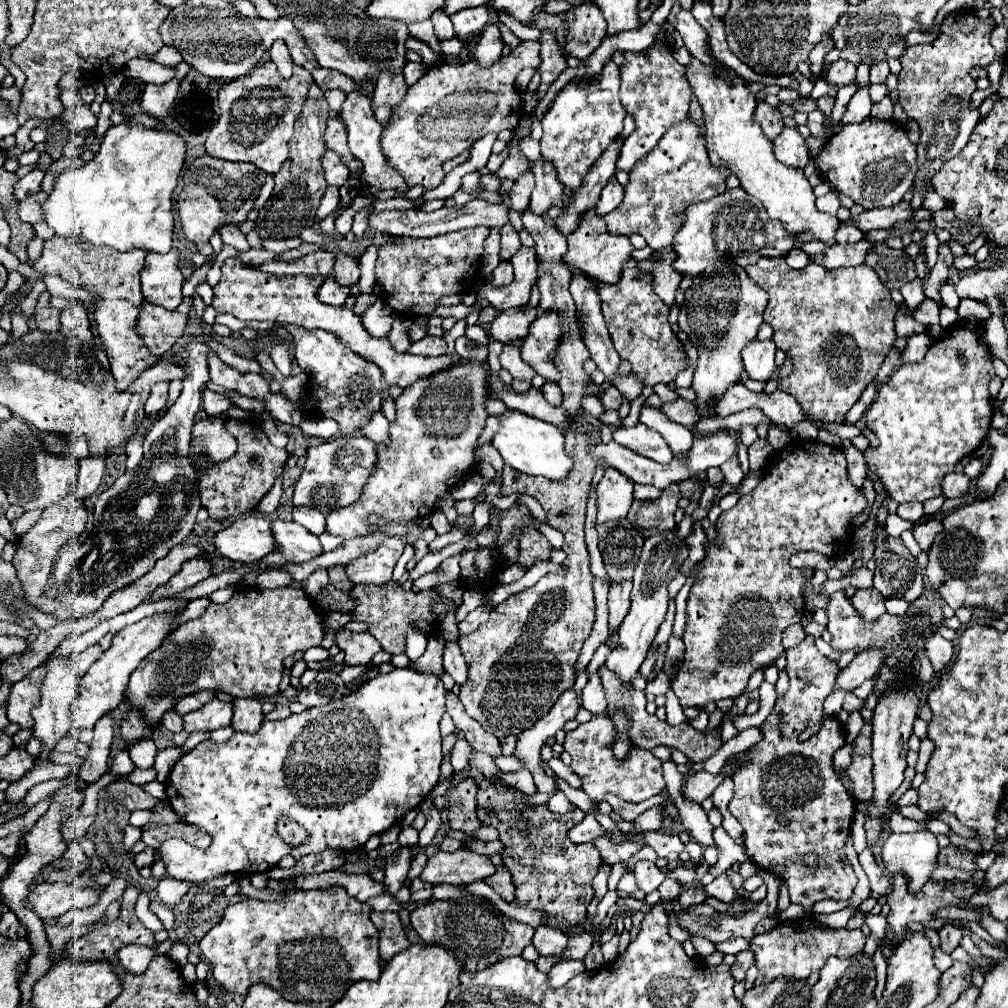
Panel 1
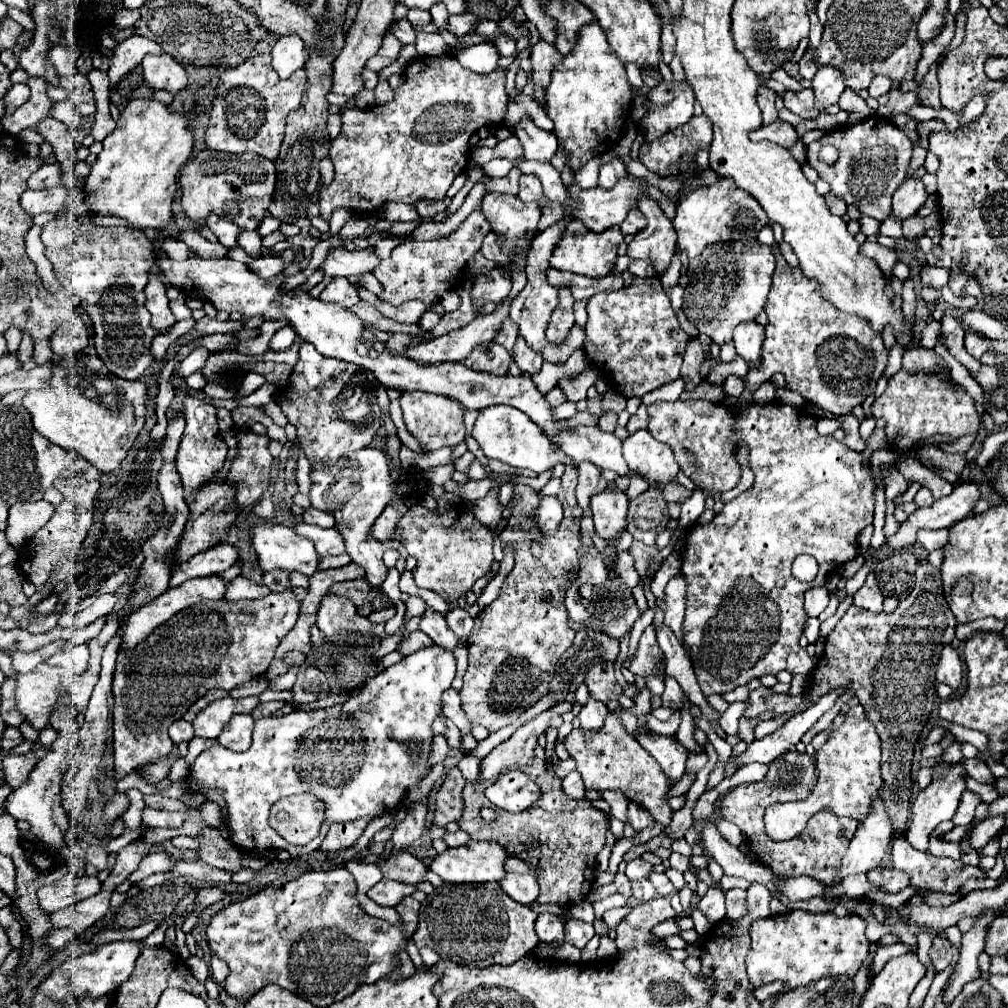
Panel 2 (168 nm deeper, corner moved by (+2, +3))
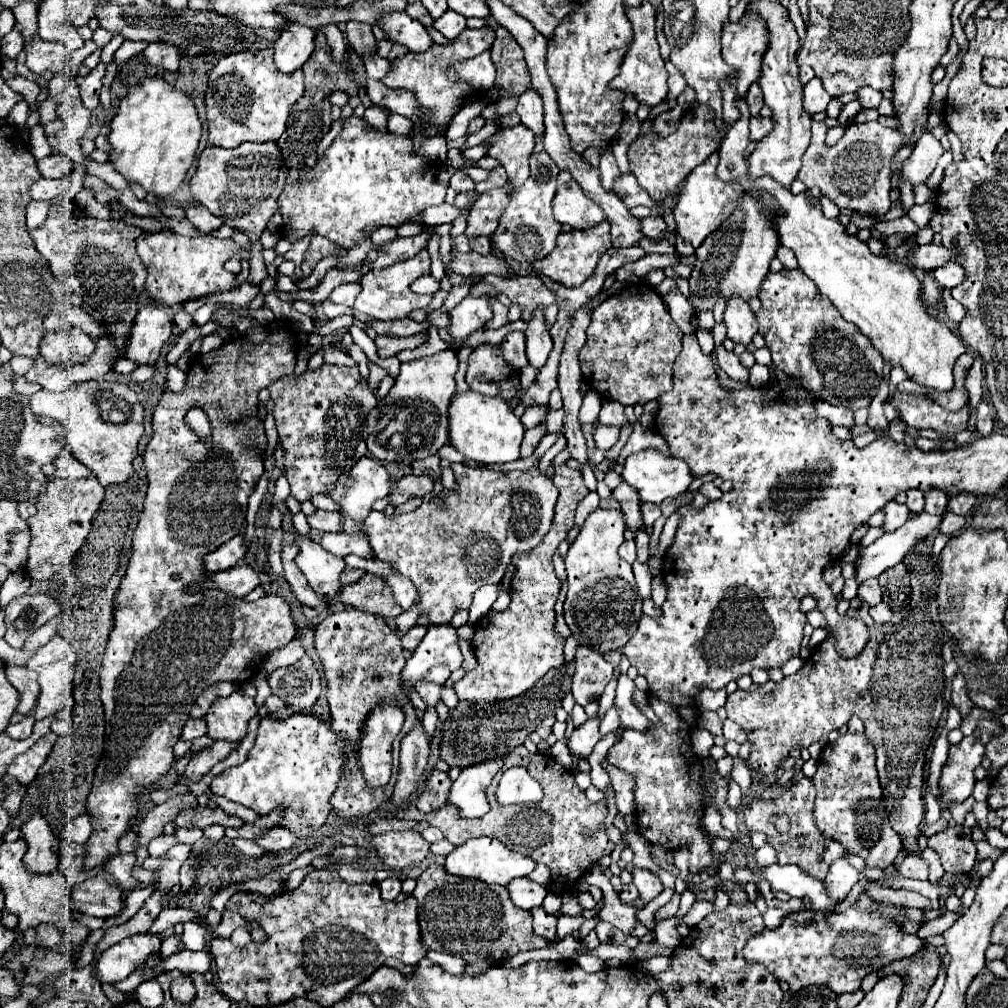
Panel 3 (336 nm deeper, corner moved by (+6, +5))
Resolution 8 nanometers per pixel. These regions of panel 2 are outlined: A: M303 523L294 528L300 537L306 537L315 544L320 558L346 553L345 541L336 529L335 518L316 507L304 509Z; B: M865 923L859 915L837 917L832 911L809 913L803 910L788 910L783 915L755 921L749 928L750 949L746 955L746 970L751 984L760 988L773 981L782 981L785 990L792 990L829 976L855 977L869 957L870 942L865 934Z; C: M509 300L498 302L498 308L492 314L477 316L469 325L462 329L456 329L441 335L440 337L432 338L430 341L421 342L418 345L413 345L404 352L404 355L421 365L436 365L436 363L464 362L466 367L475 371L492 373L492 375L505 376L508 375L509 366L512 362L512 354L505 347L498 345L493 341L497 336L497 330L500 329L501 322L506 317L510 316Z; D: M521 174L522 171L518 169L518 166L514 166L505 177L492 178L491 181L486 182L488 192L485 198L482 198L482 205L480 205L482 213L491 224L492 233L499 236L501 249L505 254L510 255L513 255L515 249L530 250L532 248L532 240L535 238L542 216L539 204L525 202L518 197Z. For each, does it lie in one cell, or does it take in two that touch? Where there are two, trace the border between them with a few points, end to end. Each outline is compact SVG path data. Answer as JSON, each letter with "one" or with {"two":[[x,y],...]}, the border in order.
{"A":{"two":[[303,522],[322,527],[334,527]]},"B":"one","C":{"two":[[492,341],[479,343],[464,359],[464,362]]},"D":{"two":[[488,192],[501,192],[517,196]]}}

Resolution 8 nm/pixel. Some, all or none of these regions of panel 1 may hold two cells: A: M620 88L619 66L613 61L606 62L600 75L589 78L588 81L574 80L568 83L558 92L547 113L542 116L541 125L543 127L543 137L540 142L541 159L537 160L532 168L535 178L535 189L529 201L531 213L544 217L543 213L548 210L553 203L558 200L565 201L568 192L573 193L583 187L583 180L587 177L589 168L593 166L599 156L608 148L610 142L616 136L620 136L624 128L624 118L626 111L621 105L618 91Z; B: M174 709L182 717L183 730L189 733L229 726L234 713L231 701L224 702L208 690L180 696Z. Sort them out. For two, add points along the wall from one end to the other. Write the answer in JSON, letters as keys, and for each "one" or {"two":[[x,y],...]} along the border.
{"A":{"two":[[541,159],[546,160],[554,168],[558,181],[567,192]]},"B":{"two":[[214,698],[209,699],[200,707],[181,716]]}}

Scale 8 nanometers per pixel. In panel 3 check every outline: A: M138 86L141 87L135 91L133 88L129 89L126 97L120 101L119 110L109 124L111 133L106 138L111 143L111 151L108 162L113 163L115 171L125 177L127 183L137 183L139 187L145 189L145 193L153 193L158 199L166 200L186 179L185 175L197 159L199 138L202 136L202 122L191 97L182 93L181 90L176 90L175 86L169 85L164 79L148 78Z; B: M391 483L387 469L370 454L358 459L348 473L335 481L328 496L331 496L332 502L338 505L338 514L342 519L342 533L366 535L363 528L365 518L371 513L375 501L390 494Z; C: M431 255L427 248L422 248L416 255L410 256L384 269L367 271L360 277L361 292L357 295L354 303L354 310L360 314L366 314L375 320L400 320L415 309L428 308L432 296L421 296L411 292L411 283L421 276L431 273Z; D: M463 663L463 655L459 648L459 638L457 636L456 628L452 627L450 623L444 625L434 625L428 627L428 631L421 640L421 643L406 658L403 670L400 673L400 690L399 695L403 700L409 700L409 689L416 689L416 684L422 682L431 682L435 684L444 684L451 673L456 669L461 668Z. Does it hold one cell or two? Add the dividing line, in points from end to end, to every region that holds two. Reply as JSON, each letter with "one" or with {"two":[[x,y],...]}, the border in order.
{"A":"one","B":"one","C":"one","D":"one"}

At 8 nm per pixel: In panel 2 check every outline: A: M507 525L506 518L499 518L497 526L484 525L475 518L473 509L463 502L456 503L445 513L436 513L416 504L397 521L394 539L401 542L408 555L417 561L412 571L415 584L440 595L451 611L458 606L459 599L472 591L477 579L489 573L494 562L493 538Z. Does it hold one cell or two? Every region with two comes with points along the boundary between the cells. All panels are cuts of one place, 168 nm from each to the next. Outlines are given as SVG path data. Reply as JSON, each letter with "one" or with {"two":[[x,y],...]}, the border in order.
{"A":"one"}

